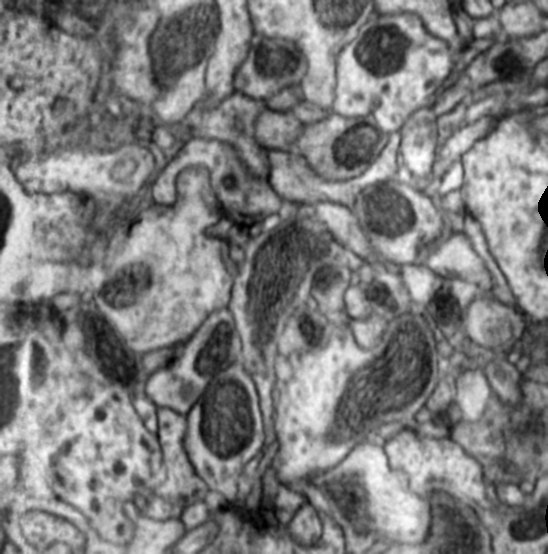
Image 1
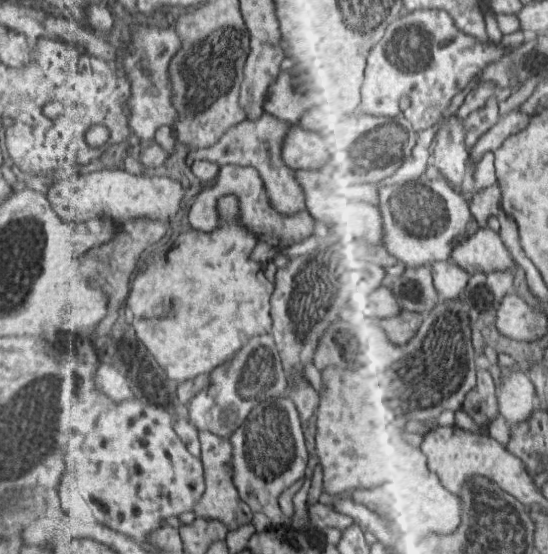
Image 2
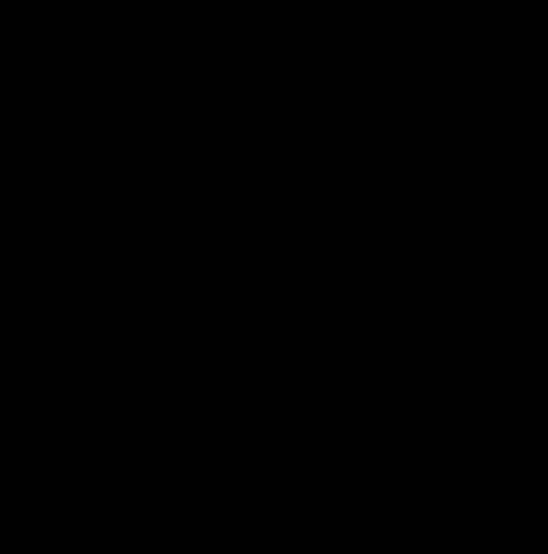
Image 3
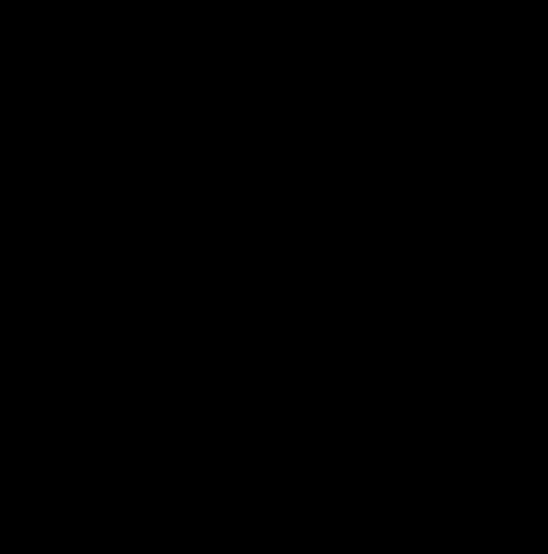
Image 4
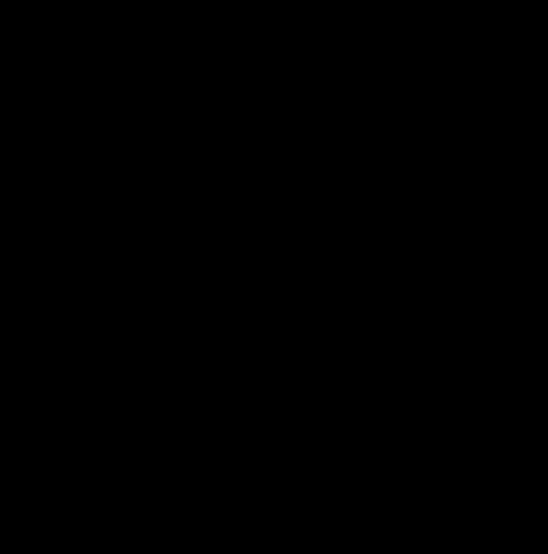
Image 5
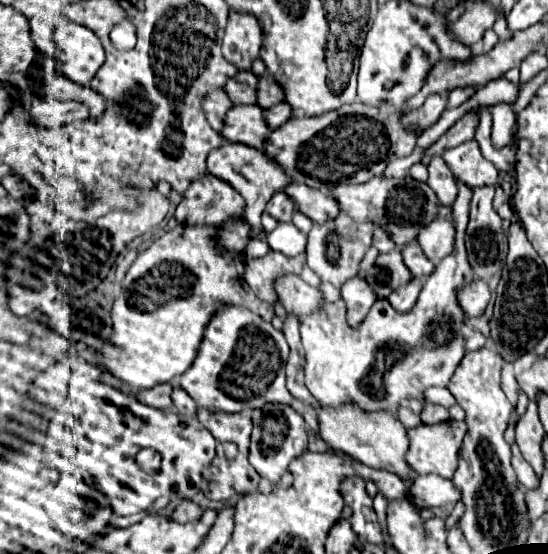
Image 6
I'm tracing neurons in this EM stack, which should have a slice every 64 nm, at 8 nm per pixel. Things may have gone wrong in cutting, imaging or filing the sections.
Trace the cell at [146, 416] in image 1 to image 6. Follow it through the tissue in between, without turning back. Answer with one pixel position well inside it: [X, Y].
[188, 408]

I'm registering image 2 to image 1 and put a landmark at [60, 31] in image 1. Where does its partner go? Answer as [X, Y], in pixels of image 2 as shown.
[92, 58]

